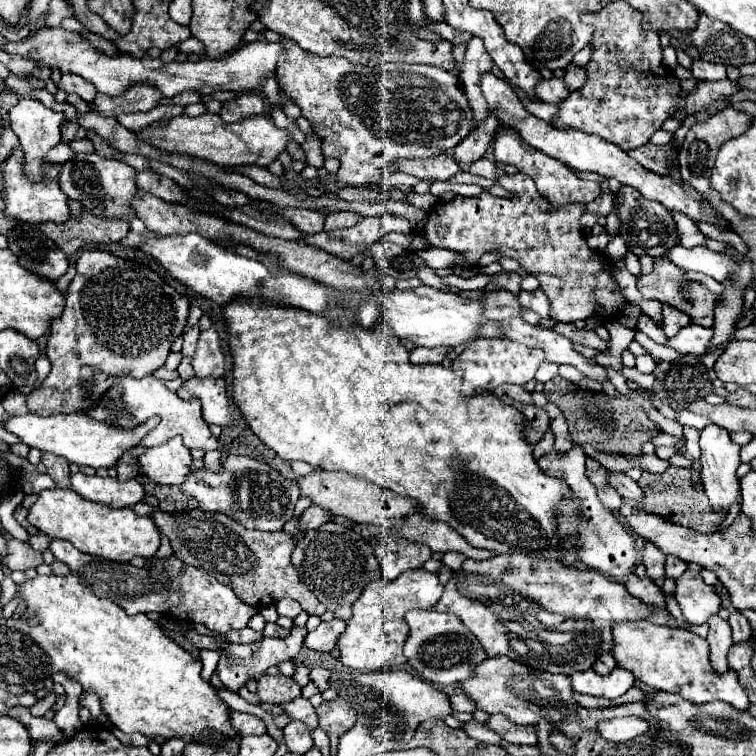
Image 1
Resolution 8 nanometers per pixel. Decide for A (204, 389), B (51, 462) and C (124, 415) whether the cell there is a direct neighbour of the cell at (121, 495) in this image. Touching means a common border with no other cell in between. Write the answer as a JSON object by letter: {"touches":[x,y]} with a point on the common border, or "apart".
{"A":"apart","B":{"touches":[70,481]},"C":"apart"}

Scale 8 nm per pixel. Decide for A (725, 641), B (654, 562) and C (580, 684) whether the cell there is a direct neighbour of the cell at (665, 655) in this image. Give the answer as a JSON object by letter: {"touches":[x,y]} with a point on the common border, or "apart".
{"A":{"touches":[709,662]},"B":"apart","C":{"touches":[630,672]}}

